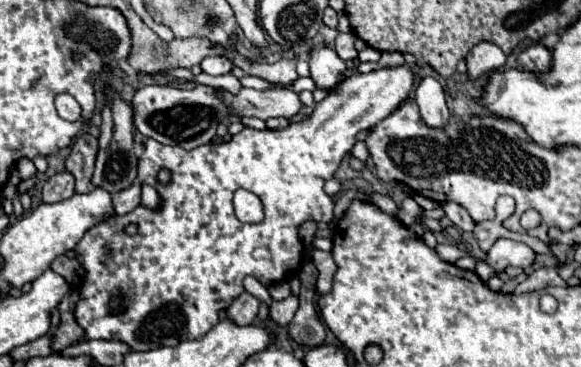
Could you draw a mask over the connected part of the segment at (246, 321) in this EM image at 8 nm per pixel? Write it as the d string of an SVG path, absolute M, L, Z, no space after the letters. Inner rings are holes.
M243 293L239 295L239 299L235 299L235 303L231 303L231 307L227 309L227 315L231 319L235 319L237 323L243 323L243 325L251 325L257 317L257 311L259 311L259 299L253 297L251 293Z

